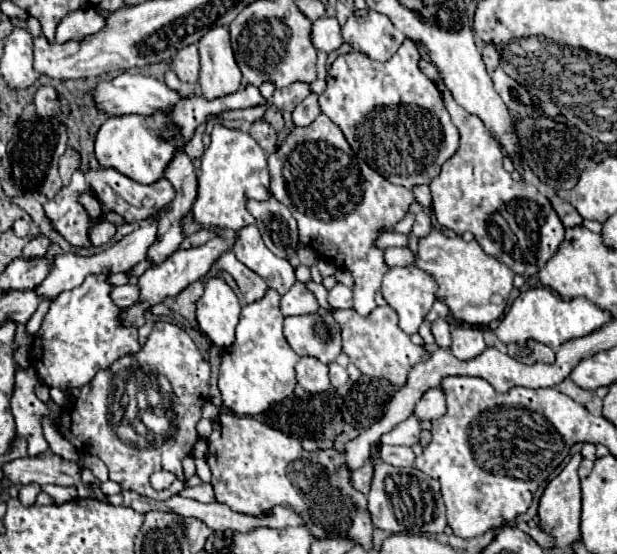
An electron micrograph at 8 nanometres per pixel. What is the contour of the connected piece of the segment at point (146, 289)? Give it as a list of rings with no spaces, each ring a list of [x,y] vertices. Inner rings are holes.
[[[222,235],[210,239],[206,245],[202,247],[194,247],[194,249],[178,249],[174,251],[162,265],[156,265],[156,267],[150,267],[146,269],[144,275],[138,277],[138,289],[140,289],[140,295],[138,295],[138,301],[130,307],[124,307],[122,309],[122,325],[134,325],[134,327],[142,327],[144,325],[144,315],[146,311],[150,309],[150,305],[158,305],[158,303],[164,303],[166,297],[174,297],[178,295],[186,285],[198,281],[200,277],[204,277],[210,267],[214,265],[214,261],[228,249],[228,243]]]

